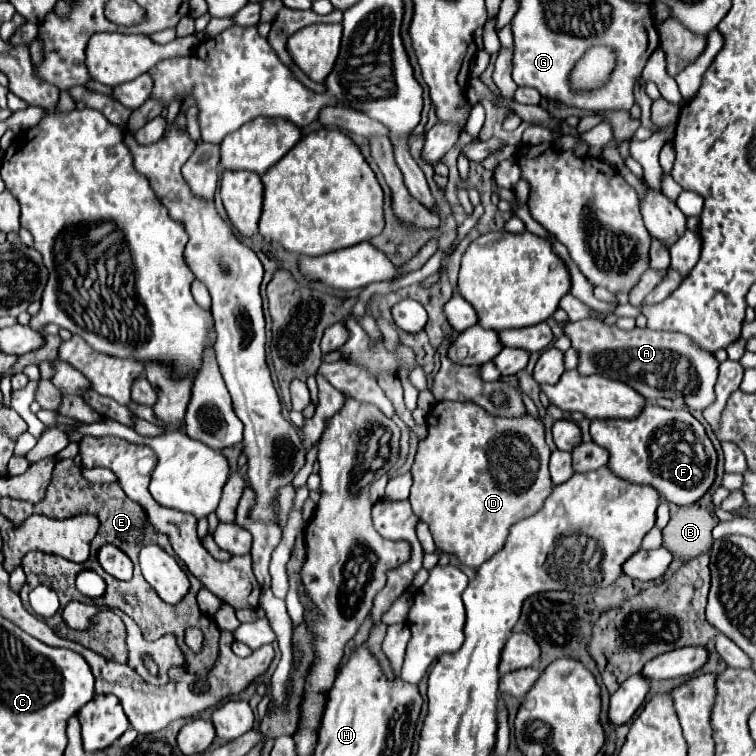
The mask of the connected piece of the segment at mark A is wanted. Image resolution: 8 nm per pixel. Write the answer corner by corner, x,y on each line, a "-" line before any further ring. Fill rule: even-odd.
588,318
588,320
578,320
578,322
566,322
564,326
566,336
570,336
572,340
572,348
580,352
580,364
578,364
578,372
584,376
590,374
600,374
612,380
620,380
624,384
628,384
630,388
634,388
638,394
642,394
646,398
646,402
656,402
658,398
670,398
670,400
678,400
682,398
684,404
692,410
704,410
714,402
714,384
718,378
718,362
710,352
702,352
700,348
696,348
688,336
684,334
674,334
674,332
656,332
656,330
640,330
634,328
630,332
620,330
616,326
606,326
604,322
596,320
596,318
-
646,376
656,376
652,382
646,380

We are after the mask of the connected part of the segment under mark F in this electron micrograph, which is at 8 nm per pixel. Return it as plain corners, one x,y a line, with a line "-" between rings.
646,404
642,412
632,420
592,420
592,440
610,452
608,468
630,482
654,486
668,502
688,506
704,496
716,478
716,450
706,436
704,426
688,410
666,410
658,404

